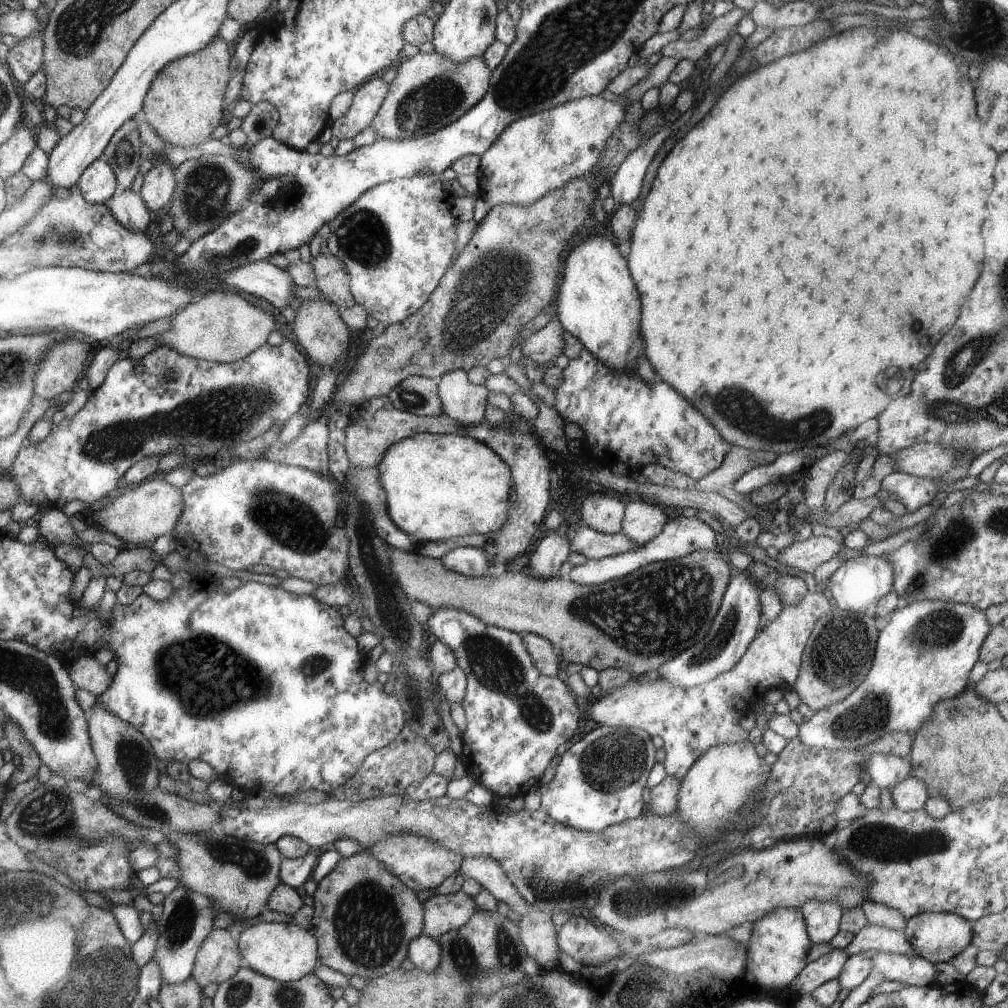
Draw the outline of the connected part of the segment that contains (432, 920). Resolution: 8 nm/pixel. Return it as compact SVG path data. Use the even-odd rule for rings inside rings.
M458 891L450 894L448 902L442 904L440 897L436 898L436 906L427 908L424 930L433 939L446 935L450 931L458 931L471 920L477 911L477 902L468 894Z

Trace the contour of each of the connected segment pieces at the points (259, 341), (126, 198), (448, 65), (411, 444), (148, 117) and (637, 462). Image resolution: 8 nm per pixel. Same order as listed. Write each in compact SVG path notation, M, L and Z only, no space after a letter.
M218 290L188 303L183 310L175 312L171 320L170 330L154 336L159 340L159 346L173 348L184 356L215 363L233 363L246 358L266 344L268 336L278 330L272 314L252 306L238 294L226 294Z
M130 189L116 192L107 204L114 217L128 230L144 233L150 224L150 211L144 199Z
M436 51L418 53L400 66L398 75L389 86L389 94L383 100L371 124L372 130L376 132L378 138L396 140L422 138L422 136L439 131L466 114L490 90L491 71L482 57L476 57L460 64L439 55Z
M420 433L387 448L387 454L378 466L387 494L389 516L412 540L448 541L468 534L491 535L507 522L515 484L513 474L501 456L483 441L464 435Z
M219 36L202 51L168 63L148 91L141 117L158 136L173 146L197 146L210 140L214 128L224 122L224 92L231 77L230 50Z
M586 349L563 370L562 385L556 389L556 394L554 409L564 418L564 422L578 424L583 430L583 438L600 455L608 454L622 462L630 459L630 471L638 471L646 465L662 465L697 481L722 466L731 448L712 421L671 385L658 378L654 384L648 385L636 370L632 373L612 372Z

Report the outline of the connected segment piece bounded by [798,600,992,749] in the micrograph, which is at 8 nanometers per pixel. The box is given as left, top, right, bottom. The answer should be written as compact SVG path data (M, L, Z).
M909 600L906 606L891 614L888 625L880 632L876 664L872 664L868 680L863 680L843 701L812 713L809 720L799 726L798 735L815 749L860 749L888 733L916 735L941 701L954 699L970 687L968 676L979 660L980 647L991 628L985 611L973 606L943 600Z

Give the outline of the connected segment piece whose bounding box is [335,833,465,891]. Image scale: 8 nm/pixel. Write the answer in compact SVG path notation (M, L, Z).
M412 833L387 836L386 839L382 839L370 849L350 839L340 839L335 843L335 850L342 857L349 857L364 849L372 851L373 855L380 859L405 885L415 888L417 891L438 888L450 874L458 873L458 868L461 867L462 860L465 859L462 858L462 855L449 851L436 841Z

